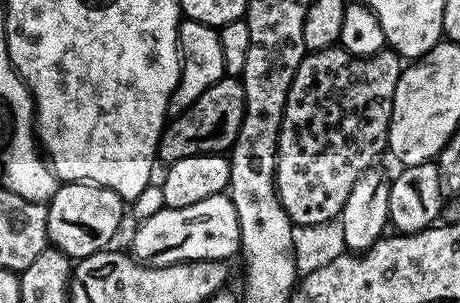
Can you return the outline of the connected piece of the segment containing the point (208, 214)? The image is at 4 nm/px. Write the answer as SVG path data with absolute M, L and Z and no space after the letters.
M220 194L213 198L205 198L205 202L197 202L193 206L184 208L162 208L152 217L138 221L137 229L131 236L130 255L134 256L140 264L149 266L169 266L186 260L222 260L230 261L230 256L240 251L239 247L239 223L237 222L237 210L233 210L233 202L226 194Z

